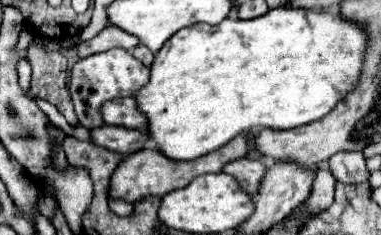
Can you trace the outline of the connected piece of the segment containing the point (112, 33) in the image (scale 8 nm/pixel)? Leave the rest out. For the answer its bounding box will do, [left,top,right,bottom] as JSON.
[77,25,139,57]

